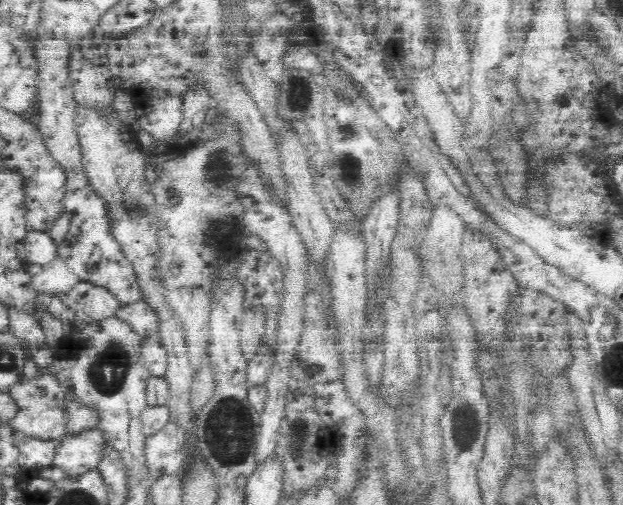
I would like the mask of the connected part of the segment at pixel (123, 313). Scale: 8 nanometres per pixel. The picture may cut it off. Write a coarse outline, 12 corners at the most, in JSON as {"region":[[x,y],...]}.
{"region":[[146,302],[121,306],[115,318],[141,338],[158,333],[158,316]]}

